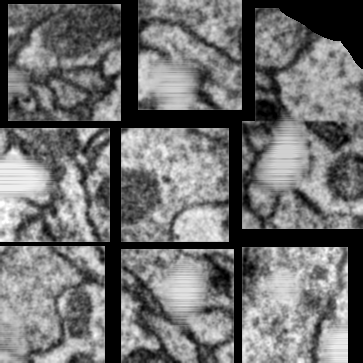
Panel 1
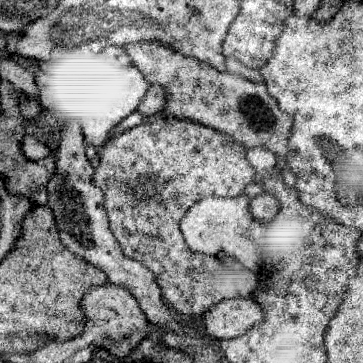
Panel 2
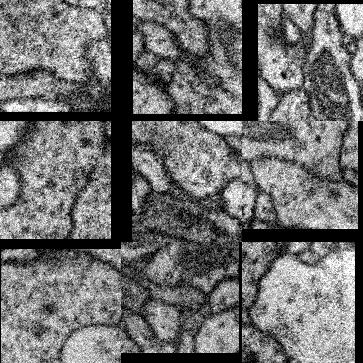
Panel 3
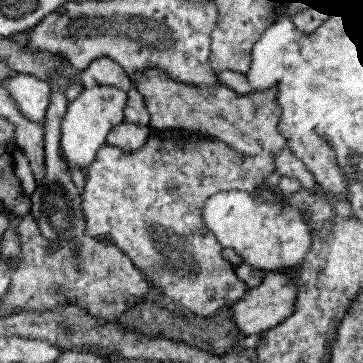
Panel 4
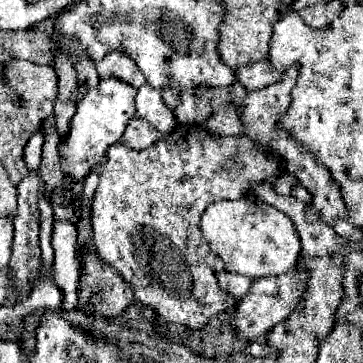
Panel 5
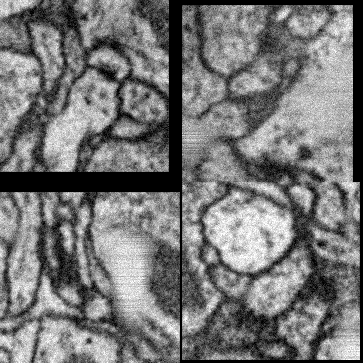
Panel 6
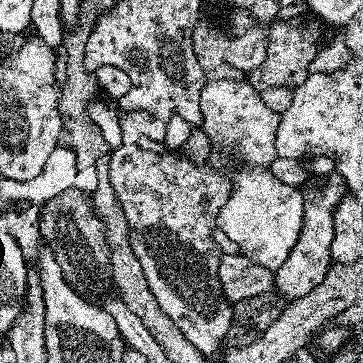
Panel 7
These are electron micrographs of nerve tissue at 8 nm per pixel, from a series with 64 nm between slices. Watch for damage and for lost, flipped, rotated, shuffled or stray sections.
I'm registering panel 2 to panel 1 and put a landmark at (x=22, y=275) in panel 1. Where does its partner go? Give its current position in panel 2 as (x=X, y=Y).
(x=39, y=271)

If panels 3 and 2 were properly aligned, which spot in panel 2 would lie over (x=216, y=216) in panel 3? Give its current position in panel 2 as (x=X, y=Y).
(x=206, y=338)

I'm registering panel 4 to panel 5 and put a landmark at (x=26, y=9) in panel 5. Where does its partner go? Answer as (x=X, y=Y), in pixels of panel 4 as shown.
(x=13, y=17)

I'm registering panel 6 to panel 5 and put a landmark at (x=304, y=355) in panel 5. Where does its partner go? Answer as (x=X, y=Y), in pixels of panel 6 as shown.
(x=301, y=351)

